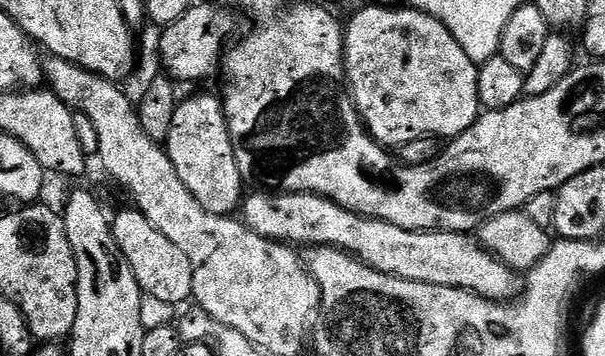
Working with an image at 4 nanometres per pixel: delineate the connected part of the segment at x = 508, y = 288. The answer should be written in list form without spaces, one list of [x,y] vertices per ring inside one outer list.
[[[261,189],[258,190],[258,195],[253,195],[244,200],[243,203],[243,222],[246,227],[249,227],[255,233],[259,233],[267,241],[276,241],[282,245],[298,245],[297,243],[309,243],[313,247],[338,247],[340,251],[347,251],[350,255],[358,258],[361,262],[367,264],[371,268],[375,268],[376,271],[385,272],[389,276],[397,276],[400,279],[419,281],[423,284],[433,284],[439,286],[447,286],[451,288],[457,288],[459,290],[465,290],[467,292],[474,293],[478,297],[483,297],[491,301],[496,302],[510,302],[516,299],[513,299],[517,296],[520,296],[523,286],[521,287],[519,283],[520,276],[510,270],[505,263],[498,261],[492,254],[486,251],[485,248],[481,247],[479,243],[474,238],[471,238],[468,234],[462,232],[449,232],[449,231],[430,231],[430,232],[416,232],[411,230],[405,230],[402,227],[391,225],[389,222],[383,222],[379,219],[371,219],[368,217],[362,217],[356,215],[354,211],[345,211],[337,203],[333,203],[329,199],[324,199],[322,195],[287,195],[284,193],[270,193],[268,190]]]

